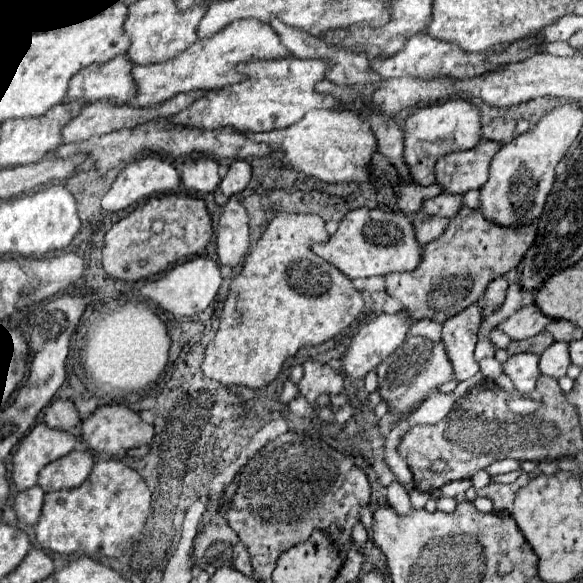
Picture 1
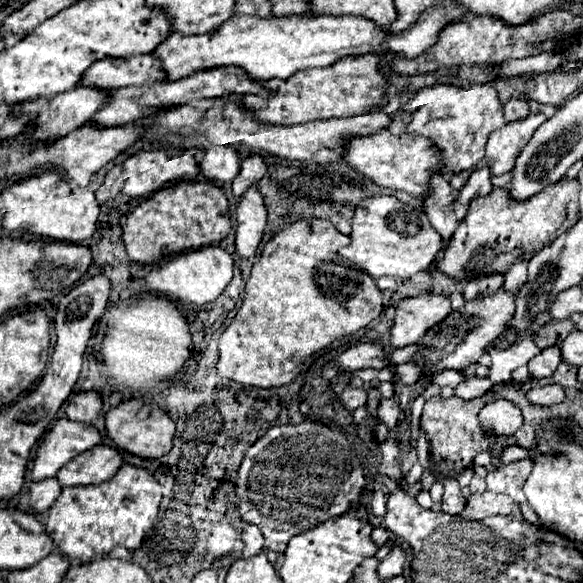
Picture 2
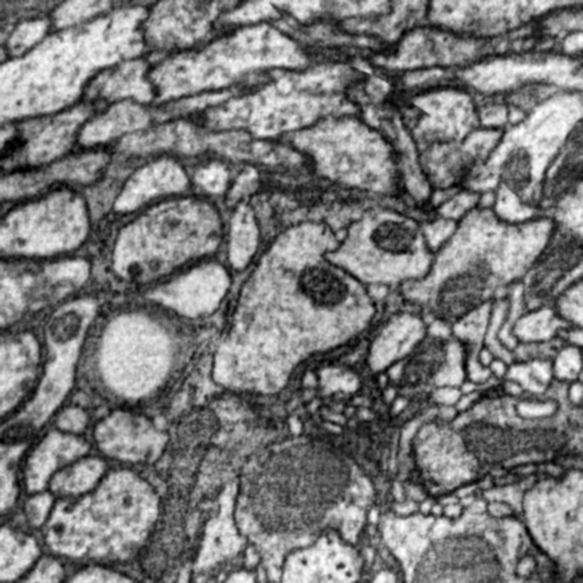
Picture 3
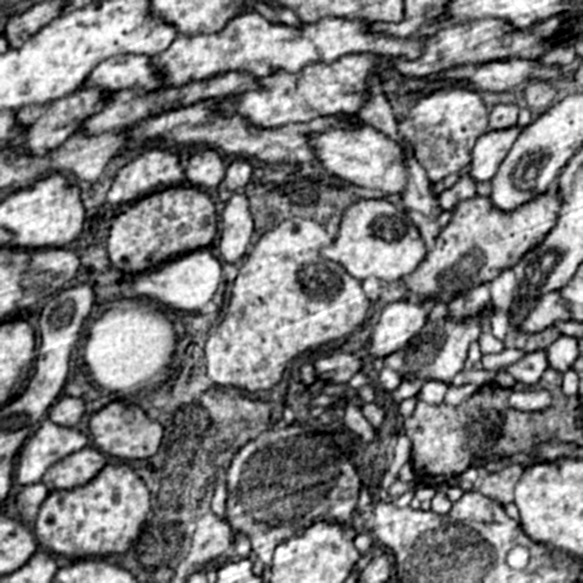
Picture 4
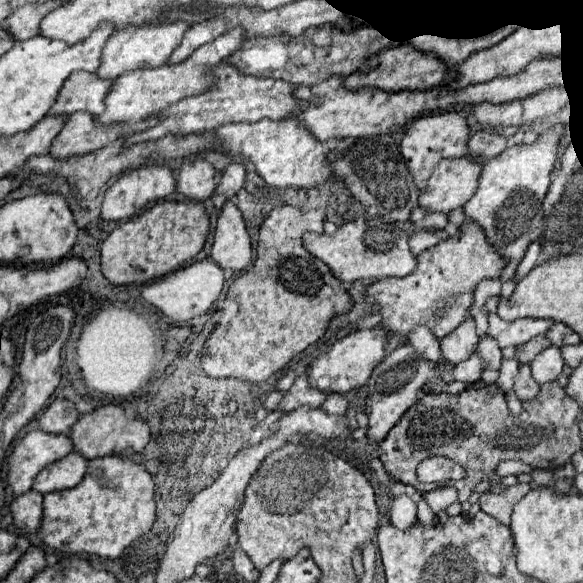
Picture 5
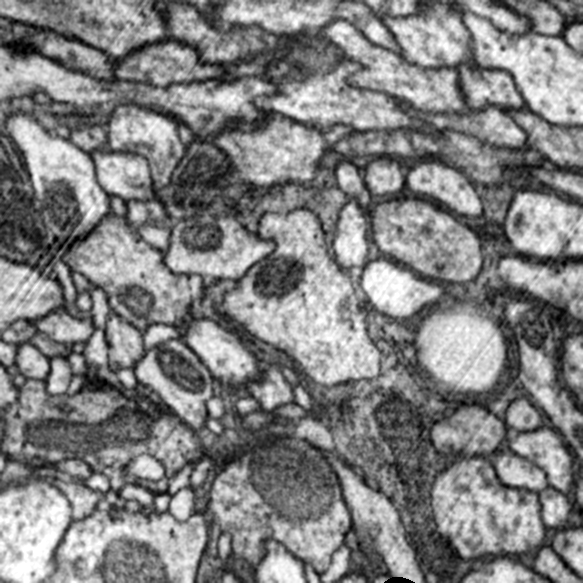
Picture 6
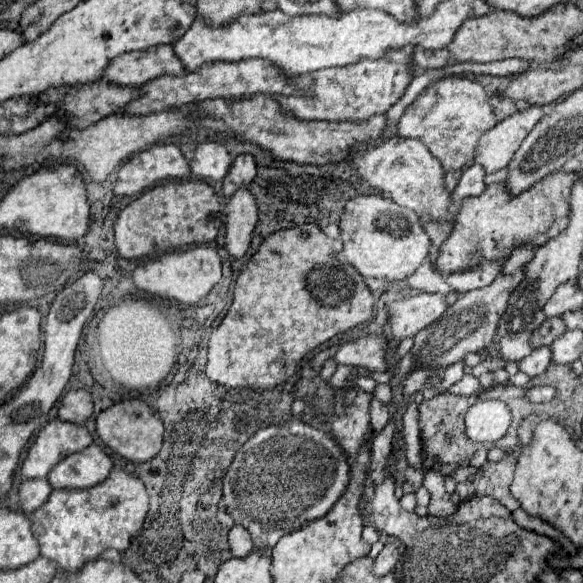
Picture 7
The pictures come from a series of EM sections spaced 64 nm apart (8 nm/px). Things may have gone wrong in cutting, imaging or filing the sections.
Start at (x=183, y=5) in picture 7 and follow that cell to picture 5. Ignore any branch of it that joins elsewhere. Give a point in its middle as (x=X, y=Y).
(x=4, y=97)

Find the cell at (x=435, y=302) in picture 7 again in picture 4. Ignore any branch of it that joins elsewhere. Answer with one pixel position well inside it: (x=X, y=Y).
(x=402, y=320)

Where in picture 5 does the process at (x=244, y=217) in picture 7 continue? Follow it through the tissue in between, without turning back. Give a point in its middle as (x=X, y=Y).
(x=232, y=250)

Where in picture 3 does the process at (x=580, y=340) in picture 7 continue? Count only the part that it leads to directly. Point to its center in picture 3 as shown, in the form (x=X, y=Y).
(x=568, y=364)

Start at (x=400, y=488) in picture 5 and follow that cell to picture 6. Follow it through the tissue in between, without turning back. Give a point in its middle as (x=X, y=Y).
(x=180, y=480)

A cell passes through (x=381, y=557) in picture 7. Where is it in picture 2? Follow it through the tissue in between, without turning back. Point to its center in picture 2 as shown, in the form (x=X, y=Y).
(x=393, y=564)

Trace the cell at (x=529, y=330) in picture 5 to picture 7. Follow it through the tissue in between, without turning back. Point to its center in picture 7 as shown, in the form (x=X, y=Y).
(x=569, y=297)

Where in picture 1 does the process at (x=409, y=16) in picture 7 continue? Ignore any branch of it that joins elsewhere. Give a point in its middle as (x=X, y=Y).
(x=295, y=0)

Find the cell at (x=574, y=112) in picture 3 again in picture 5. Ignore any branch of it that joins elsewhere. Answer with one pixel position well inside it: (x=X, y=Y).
(x=508, y=204)

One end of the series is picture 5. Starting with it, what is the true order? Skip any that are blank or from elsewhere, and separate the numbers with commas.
5, 6, 1, 3, 4, 2, 7

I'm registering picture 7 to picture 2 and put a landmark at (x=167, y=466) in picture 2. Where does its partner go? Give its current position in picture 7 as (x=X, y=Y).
(x=155, y=469)

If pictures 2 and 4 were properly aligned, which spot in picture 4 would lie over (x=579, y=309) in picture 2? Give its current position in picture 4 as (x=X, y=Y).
(x=567, y=312)

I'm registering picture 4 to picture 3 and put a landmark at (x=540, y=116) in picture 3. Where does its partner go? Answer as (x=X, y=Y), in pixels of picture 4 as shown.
(x=549, y=122)

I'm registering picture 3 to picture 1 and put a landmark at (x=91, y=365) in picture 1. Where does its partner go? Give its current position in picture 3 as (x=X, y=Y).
(x=100, y=371)

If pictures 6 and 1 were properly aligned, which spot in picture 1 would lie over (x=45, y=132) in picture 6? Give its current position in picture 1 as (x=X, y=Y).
(x=537, y=132)

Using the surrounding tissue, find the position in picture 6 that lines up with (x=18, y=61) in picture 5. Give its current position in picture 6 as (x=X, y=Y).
(x=564, y=61)

